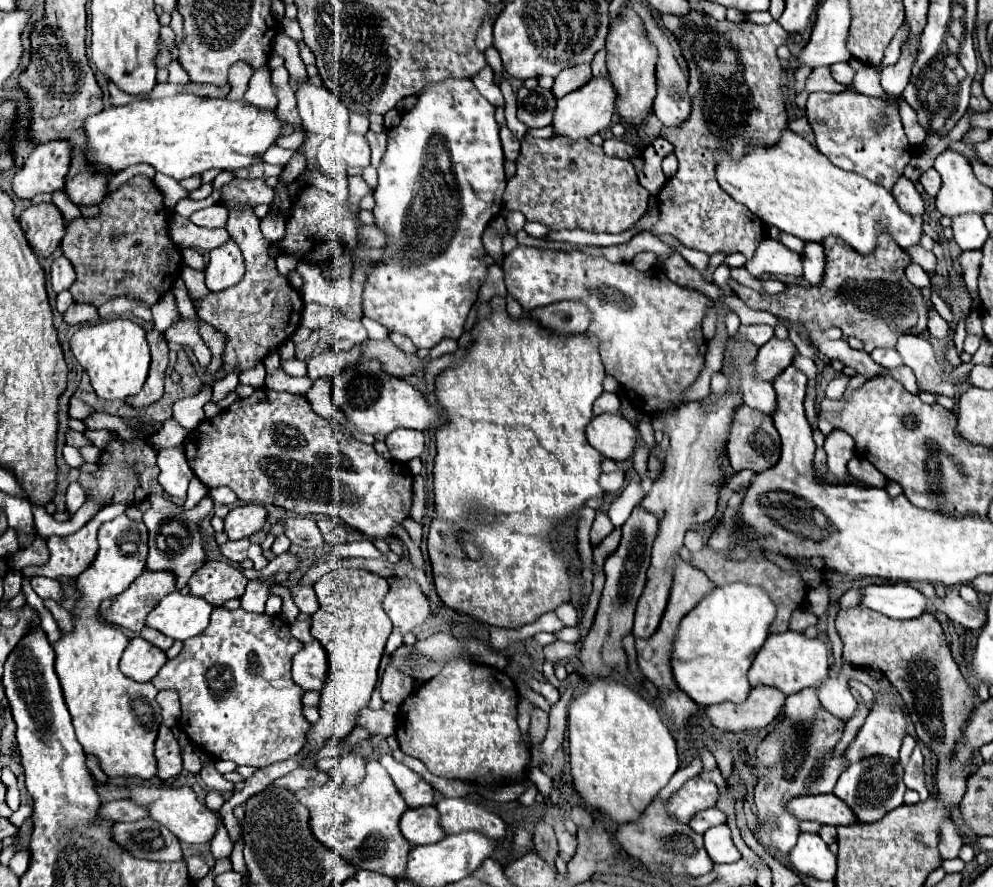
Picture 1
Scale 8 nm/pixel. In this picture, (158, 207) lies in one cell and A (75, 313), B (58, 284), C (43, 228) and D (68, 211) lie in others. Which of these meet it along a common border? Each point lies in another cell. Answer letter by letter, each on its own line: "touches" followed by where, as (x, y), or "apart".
A: touches (87, 303)
B: touches (73, 269)
C: touches (64, 233)
D: touches (73, 217)

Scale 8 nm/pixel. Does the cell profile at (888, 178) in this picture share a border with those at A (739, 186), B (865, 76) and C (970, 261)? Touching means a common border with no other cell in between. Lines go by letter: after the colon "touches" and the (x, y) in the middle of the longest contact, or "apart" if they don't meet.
A: touches (851, 171)
B: touches (866, 94)
C: apart

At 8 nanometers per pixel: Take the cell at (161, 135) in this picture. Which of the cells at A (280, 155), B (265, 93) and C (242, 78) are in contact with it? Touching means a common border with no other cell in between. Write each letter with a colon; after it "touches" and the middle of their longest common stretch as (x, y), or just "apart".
A: touches (268, 148)
B: touches (258, 105)
C: touches (233, 99)

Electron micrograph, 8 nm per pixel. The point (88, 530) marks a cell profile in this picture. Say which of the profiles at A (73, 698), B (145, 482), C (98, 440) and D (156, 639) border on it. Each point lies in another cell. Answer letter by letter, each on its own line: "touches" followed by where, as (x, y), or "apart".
A: touches (97, 541)
B: touches (114, 504)
C: apart
D: apart

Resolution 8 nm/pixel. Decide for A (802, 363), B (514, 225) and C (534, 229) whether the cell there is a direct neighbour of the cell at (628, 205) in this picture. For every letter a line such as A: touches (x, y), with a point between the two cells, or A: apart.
A: apart
B: touches (517, 211)
C: touches (541, 223)

